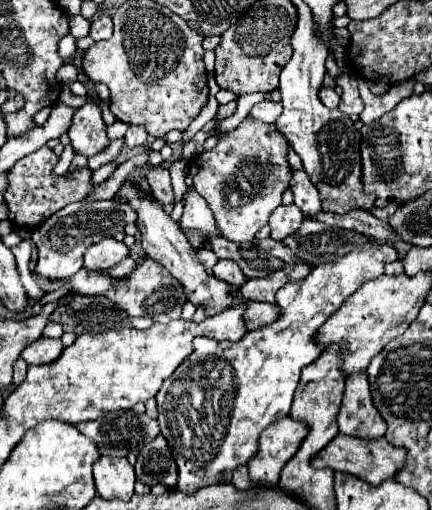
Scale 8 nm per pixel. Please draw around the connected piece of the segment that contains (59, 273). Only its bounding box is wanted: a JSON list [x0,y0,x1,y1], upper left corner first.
[32,200,136,280]

